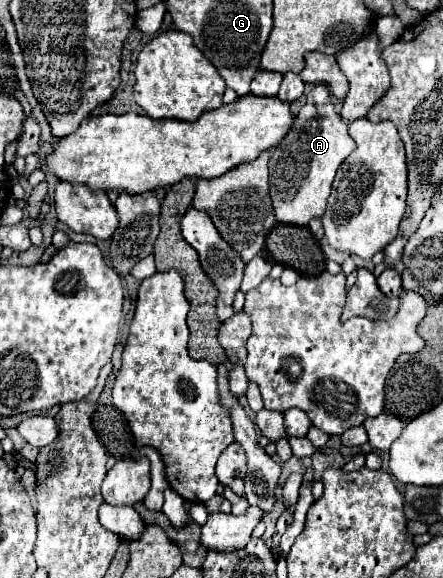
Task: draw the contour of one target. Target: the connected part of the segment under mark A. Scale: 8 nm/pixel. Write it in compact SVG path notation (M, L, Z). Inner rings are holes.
M323 83L315 85L307 95L307 103L295 117L291 133L287 133L279 147L271 149L269 187L277 221L307 225L313 217L321 217L335 171L341 161L351 155L353 149L355 141L347 133L347 123L341 121L341 115L335 111L329 87Z

